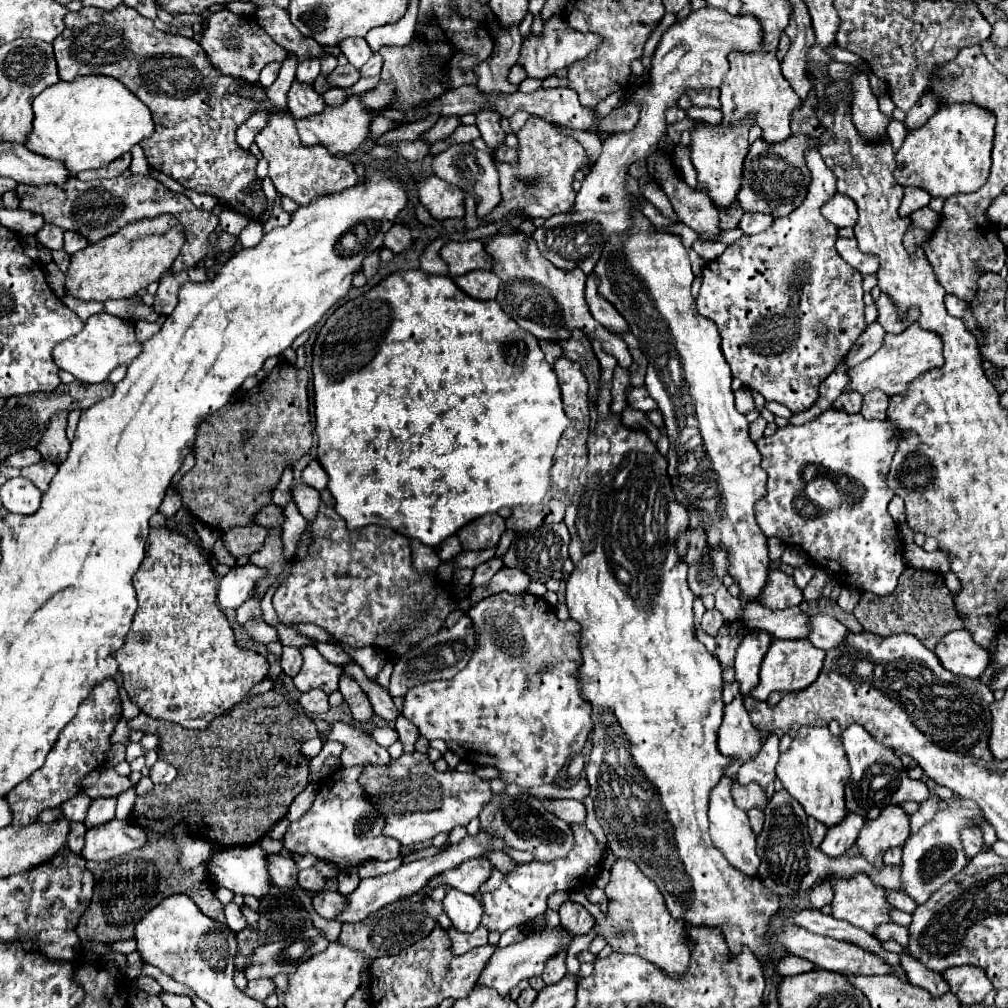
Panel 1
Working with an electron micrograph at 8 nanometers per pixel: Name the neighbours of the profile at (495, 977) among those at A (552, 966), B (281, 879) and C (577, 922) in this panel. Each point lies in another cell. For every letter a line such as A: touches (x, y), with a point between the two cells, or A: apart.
A: touches (548, 960)
B: apart
C: touches (567, 928)

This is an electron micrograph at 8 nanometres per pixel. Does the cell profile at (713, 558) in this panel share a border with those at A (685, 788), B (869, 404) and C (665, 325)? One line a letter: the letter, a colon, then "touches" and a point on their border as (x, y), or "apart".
A: touches (685, 562)
B: apart
C: touches (714, 546)

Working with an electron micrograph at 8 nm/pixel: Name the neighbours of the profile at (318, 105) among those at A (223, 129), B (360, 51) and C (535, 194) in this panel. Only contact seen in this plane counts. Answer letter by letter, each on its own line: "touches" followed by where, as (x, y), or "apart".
A: apart
B: apart
C: apart

